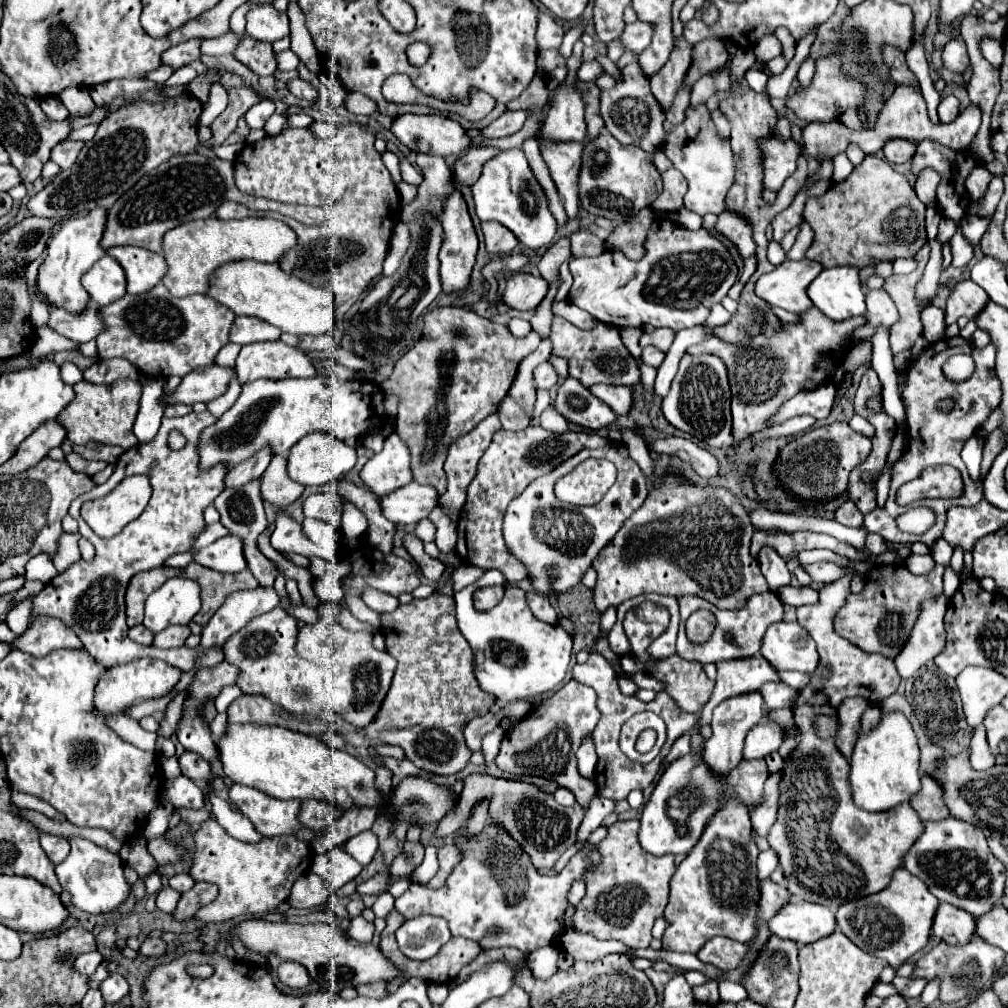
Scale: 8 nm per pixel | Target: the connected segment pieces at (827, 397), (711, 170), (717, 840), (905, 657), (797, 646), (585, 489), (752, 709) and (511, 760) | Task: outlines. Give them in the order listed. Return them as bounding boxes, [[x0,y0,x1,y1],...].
[[771,383,835,425],[665,105,733,215],[663,789,759,953],[895,593,949,679],[761,623,817,673],[555,459,613,505],[703,691,765,775],[495,681,599,807]]

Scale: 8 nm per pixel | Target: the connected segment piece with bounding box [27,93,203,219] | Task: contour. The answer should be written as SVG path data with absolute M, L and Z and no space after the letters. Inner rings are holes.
M185 93L183 97L175 97L173 101L163 101L159 105L143 105L143 101L141 101L139 105L129 105L127 109L119 109L119 113L109 113L101 121L95 137L91 141L87 141L85 147L81 149L75 165L67 171L61 171L51 183L47 183L37 195L33 195L27 201L29 215L61 219L71 213L91 211L97 207L109 209L127 189L131 189L135 185L135 181L139 181L139 177L143 177L151 169L159 167L163 161L167 161L173 155L195 151L195 147L199 143L197 129L199 129L201 111L203 111L203 103L193 93Z

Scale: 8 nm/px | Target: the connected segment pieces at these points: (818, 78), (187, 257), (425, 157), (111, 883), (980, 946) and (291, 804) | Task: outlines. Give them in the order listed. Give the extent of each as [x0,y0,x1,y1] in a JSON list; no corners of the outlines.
[[789,57,865,121],[163,217,297,297],[401,153,453,223],[55,837,133,915],[913,935,1003,1003],[229,785,301,837]]

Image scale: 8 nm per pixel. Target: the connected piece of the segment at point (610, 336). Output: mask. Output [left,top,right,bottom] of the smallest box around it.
[549,317,639,387]

